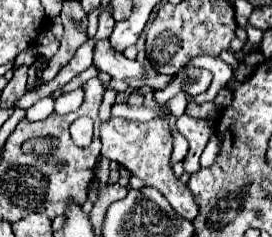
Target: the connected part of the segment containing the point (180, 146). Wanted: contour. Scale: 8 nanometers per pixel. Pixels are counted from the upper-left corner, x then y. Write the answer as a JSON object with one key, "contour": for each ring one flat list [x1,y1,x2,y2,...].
{"contour":[[172,128,172,134,174,134,174,150,172,150,170,162,176,164,176,162,180,162,180,158,186,156,186,152,188,152,188,142,186,142,186,138,184,138,176,128]]}

